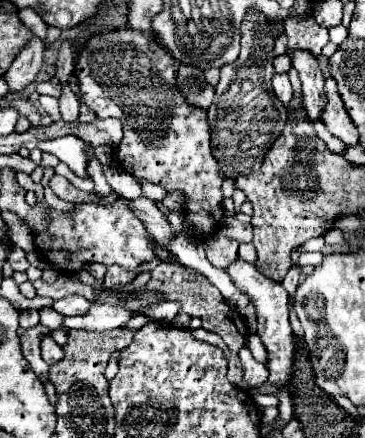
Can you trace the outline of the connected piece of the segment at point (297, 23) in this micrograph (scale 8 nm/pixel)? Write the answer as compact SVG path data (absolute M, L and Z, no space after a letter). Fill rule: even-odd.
M314 17L286 19L284 29L288 35L286 55L290 55L290 47L302 47L302 51L310 51L314 57L320 57L322 47L328 43L328 29L316 25Z

